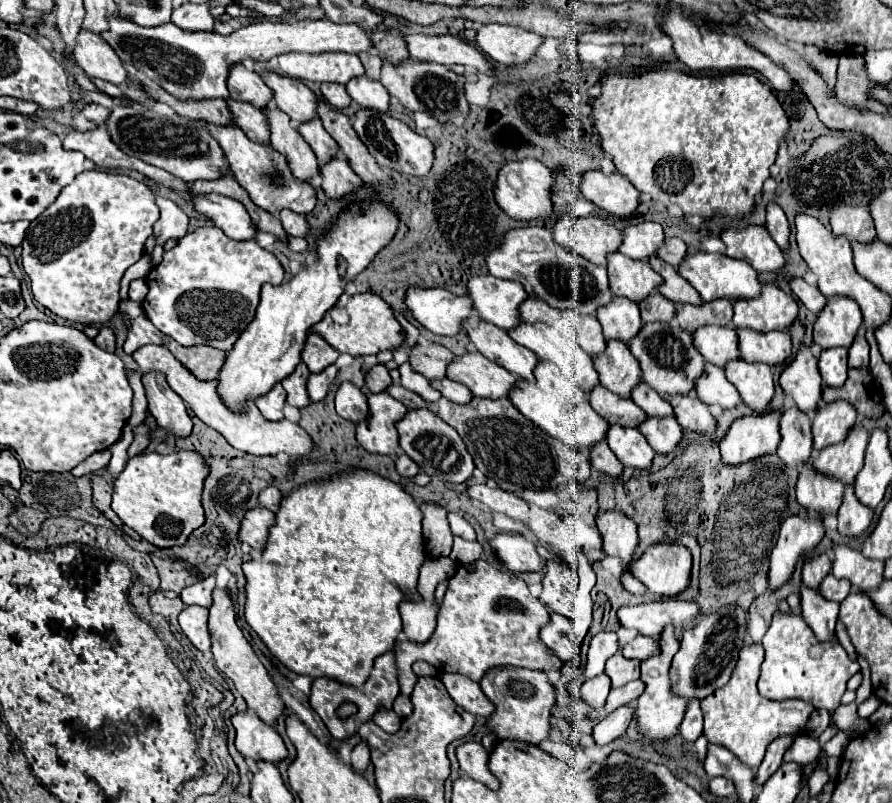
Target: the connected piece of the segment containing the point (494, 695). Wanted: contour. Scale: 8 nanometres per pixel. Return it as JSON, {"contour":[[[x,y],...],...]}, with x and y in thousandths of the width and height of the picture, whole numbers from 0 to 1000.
{"contour":[[[558,829],[549,832],[540,847],[538,857],[545,869],[556,879],[552,892],[545,897],[545,909],[556,917],[556,922],[576,922],[590,927],[605,927],[617,917],[617,882],[623,877],[621,854],[614,849],[610,837]]]}

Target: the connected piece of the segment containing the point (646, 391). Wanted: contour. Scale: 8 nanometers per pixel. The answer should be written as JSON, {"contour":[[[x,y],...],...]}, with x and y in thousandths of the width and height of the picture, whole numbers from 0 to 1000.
{"contour":[[[715,478],[715,483],[711,483],[709,488],[709,498],[726,516],[726,518],[735,518],[735,521],[747,521],[747,518],[756,518],[756,508],[742,496],[738,493],[738,488],[733,488],[726,478]]]}

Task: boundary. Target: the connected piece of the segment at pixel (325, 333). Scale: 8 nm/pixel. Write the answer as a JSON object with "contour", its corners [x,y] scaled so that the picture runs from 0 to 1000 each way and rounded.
{"contour":[[[397,366],[397,369],[386,369],[386,384],[392,394],[392,401],[388,406],[374,403],[372,396],[365,391],[357,403],[352,403],[350,413],[361,416],[361,421],[374,431],[379,438],[392,441],[392,443],[413,443],[413,441],[424,441],[430,436],[444,436],[453,428],[455,413],[444,399],[439,384],[424,371],[422,366]]]}

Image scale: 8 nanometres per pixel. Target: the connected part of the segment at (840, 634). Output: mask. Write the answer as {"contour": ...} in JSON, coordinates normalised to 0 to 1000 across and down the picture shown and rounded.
{"contour":[[[941,775],[937,777],[937,791],[938,791],[941,800],[943,801],[943,803],[946,806],[946,808],[952,814],[952,818],[955,822],[960,823],[962,819],[962,814],[961,814],[957,804],[954,801],[954,797],[948,787],[948,782],[947,782],[946,777],[941,776]]]}

